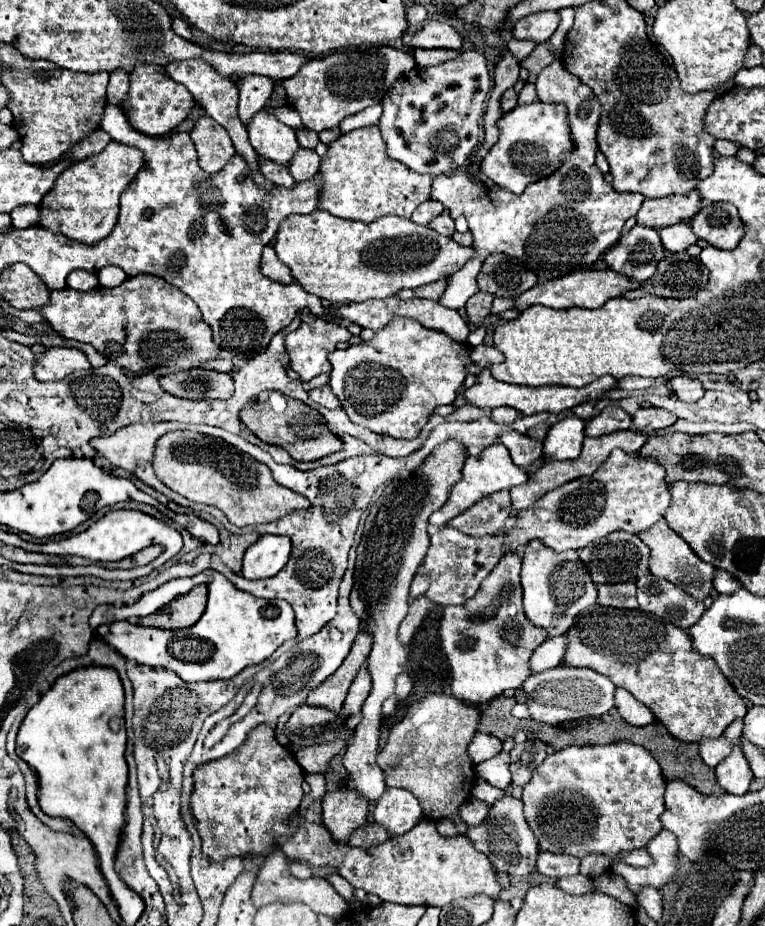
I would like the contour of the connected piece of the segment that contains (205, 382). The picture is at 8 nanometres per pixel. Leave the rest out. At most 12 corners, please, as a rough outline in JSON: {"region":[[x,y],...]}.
{"region":[[194,368],[170,372],[160,386],[178,398],[234,394],[230,374]]}

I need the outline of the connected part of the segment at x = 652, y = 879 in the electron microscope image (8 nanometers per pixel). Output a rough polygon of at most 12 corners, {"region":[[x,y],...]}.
{"region":[[668,830],[648,844],[654,864],[632,868],[612,864],[632,892],[642,886],[660,890],[676,878],[676,836]]}

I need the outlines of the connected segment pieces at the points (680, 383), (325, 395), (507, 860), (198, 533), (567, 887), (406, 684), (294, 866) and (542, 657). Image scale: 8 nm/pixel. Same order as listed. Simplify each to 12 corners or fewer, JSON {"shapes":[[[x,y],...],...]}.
{"shapes":[[[676,376],[670,390],[684,402],[704,396],[700,380]],[[328,384],[310,390],[318,406],[328,410],[340,406]],[[500,798],[468,838],[496,872],[536,872],[522,800]],[[192,514],[192,536],[206,544],[220,542],[216,526]],[[576,874],[556,886],[568,894],[592,892],[592,878]],[[404,672],[396,676],[396,696],[404,700],[412,690],[412,680]],[[292,862],[290,872],[294,878],[306,880],[312,876],[310,866]],[[568,636],[546,638],[536,648],[532,674],[562,662]]]}

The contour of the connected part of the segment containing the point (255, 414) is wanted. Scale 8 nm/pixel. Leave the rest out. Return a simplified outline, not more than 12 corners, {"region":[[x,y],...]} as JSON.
{"region":[[280,392],[246,402],[240,420],[294,460],[342,448],[318,410]]}

